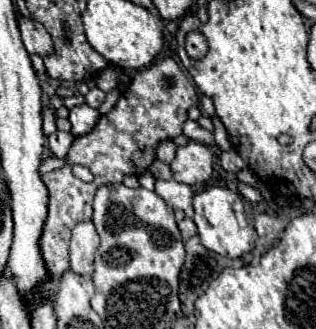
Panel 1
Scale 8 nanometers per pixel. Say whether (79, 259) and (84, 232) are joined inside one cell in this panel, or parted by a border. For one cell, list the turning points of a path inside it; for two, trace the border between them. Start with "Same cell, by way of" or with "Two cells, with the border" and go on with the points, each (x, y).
Same cell, by way of (84, 246)

